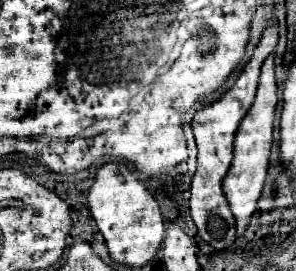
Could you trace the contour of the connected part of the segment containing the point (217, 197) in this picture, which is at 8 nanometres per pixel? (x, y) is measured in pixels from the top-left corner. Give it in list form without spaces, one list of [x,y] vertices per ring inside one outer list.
[[[268,21],[258,45],[254,47],[252,59],[246,63],[246,67],[238,75],[236,83],[232,85],[232,89],[228,89],[214,103],[208,103],[202,109],[198,109],[194,113],[194,119],[192,119],[192,131],[194,131],[194,137],[196,137],[196,145],[198,145],[198,167],[196,167],[196,173],[192,177],[192,187],[190,187],[190,193],[192,193],[192,197],[190,197],[190,215],[192,215],[192,219],[198,227],[198,235],[206,243],[216,247],[218,251],[230,247],[236,239],[236,221],[232,217],[230,205],[228,205],[228,201],[224,197],[224,191],[222,191],[222,179],[226,177],[226,173],[230,169],[230,163],[232,163],[234,133],[236,133],[242,117],[246,115],[246,111],[250,109],[250,105],[254,101],[262,61],[274,51],[276,43],[278,43],[278,23]]]

